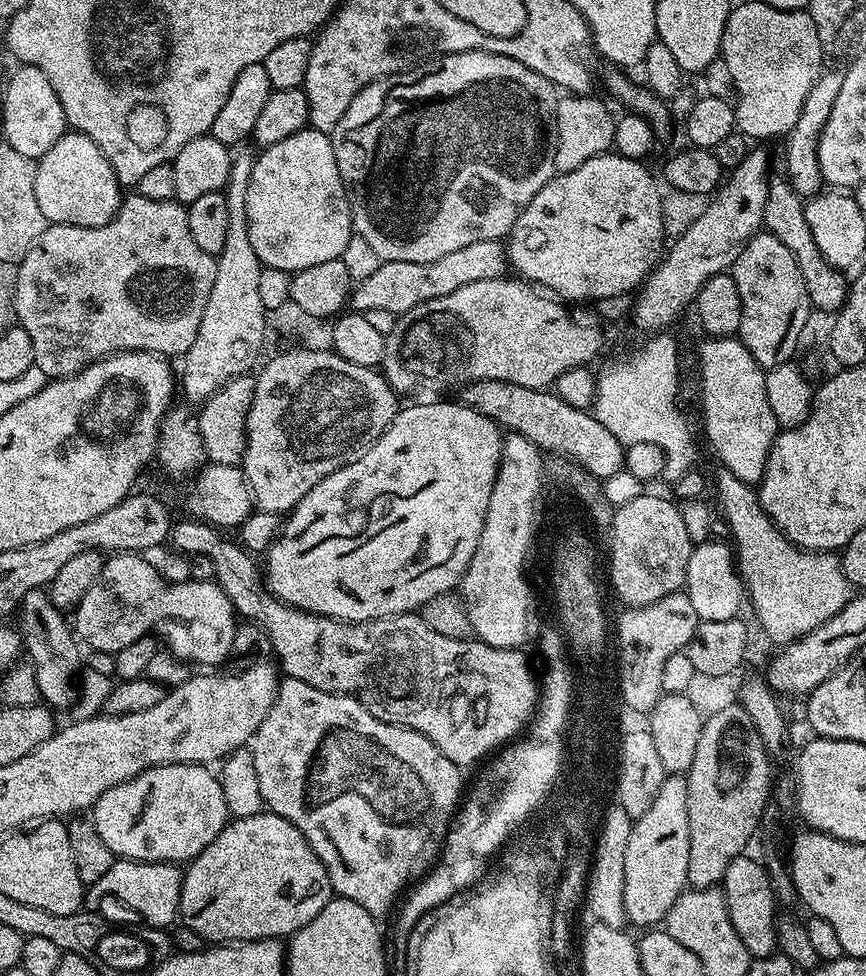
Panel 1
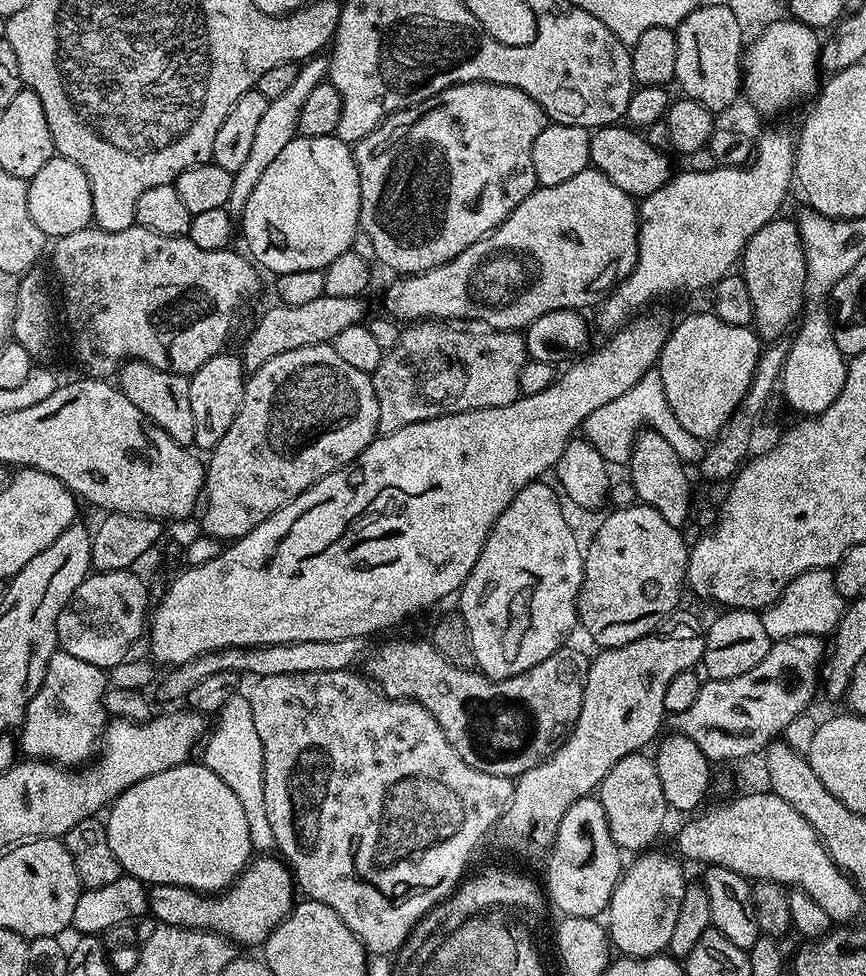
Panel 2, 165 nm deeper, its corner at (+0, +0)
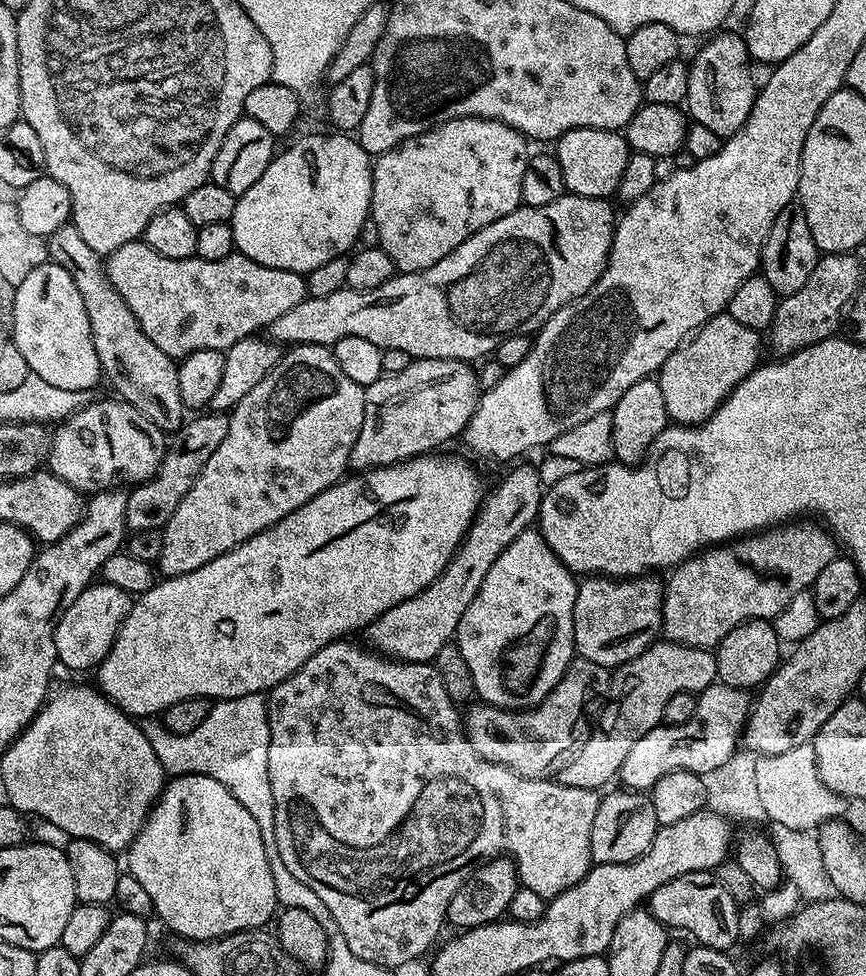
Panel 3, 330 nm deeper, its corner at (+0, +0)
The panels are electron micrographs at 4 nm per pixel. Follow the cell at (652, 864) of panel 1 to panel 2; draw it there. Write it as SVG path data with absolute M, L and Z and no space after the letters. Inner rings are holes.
M645 851L633 859L636 861L629 868L627 865L608 903L608 939L619 955L636 956L640 960L647 956L659 956L667 949L670 934L674 934L674 922L678 919L686 887L685 865L675 855L667 856L656 851Z

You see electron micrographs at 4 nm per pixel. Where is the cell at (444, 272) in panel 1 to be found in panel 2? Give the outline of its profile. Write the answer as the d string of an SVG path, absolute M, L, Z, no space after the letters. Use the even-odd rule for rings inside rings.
M319 296L314 302L305 302L303 306L286 306L277 303L276 308L268 308L260 316L260 321L252 328L248 341L244 344L242 359L249 373L259 370L270 358L278 358L278 354L286 354L286 350L298 350L302 346L326 344L342 334L346 326L354 326L365 319L364 296L354 298L330 298Z

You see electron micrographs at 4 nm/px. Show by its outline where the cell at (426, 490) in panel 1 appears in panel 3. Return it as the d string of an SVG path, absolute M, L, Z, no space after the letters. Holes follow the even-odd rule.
M444 454L415 456L412 460L403 460L401 464L370 468L359 474L352 474L356 476L349 475L334 486L322 490L322 494L310 498L310 502L298 506L294 514L286 514L282 522L254 534L254 538L206 562L206 566L198 566L198 570L161 579L152 588L137 595L118 630L110 654L106 654L106 658L95 669L94 675L100 683L99 691L133 718L155 717L174 706L174 702L182 702L186 698L202 698L215 702L242 698L255 692L267 694L274 686L278 686L297 672L311 656L318 654L318 650L347 637L347 632L356 632L359 628L360 631L367 629L379 616L386 614L386 610L398 606L398 602L406 602L406 598L414 598L422 590L426 590L426 586L430 586L430 582L434 582L434 578L438 578L442 570L446 570L446 566L452 561L452 555L460 549L460 543L468 535L468 527L480 511L486 495L486 487L484 488L483 482L480 481L479 474L462 457L440 455Z

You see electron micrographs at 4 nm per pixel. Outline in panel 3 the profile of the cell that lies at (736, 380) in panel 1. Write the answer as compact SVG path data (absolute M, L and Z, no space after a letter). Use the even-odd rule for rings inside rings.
M727 314L710 318L679 350L661 366L658 379L666 402L669 421L676 426L691 426L709 420L718 406L761 363L761 333L734 322Z

